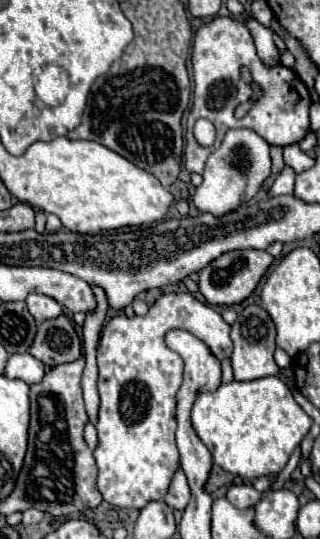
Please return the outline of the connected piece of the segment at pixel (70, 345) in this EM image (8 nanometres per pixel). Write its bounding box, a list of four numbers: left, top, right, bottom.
[29,315,81,367]

